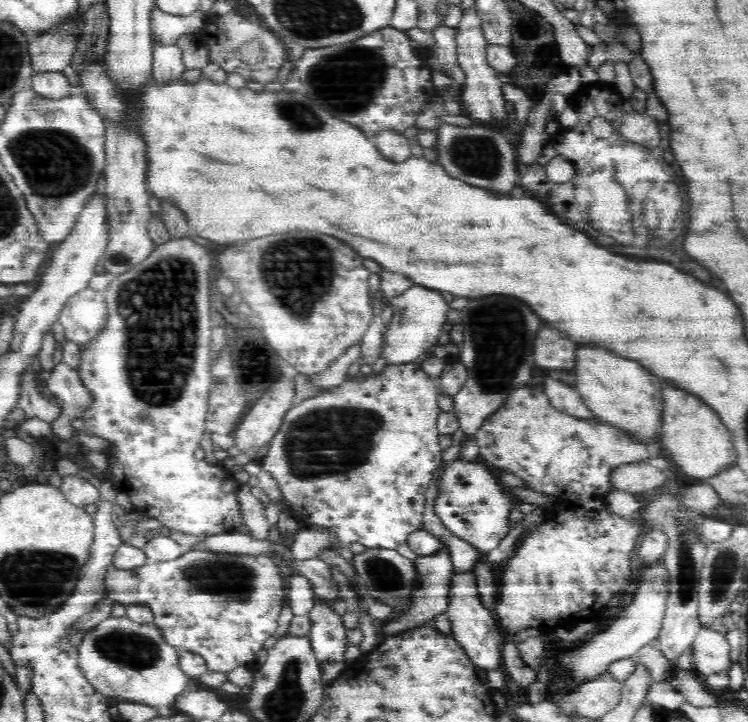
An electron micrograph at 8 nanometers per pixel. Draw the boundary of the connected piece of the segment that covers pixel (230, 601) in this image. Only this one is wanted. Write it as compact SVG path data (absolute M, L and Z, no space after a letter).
M184 550L182 555L171 561L149 561L144 565L137 565L132 569L118 569L110 567L106 572L104 581L102 581L102 599L110 600L113 604L120 605L134 605L144 604L148 605L153 613L153 620L159 624L164 633L167 634L168 642L178 647L182 651L189 651L192 653L201 654L207 662L209 670L214 672L228 672L236 666L247 666L250 661L256 660L256 653L264 647L264 643L268 638L273 636L278 628L278 617L283 608L283 601L286 600L283 588L283 578L280 576L280 569L270 557L236 557L222 555L212 555L212 553L204 553L204 551Z

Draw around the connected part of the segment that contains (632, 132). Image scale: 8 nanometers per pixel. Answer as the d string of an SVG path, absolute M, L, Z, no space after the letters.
M647 113L627 114L619 122L619 133L627 141L640 145L644 144L648 148L660 144L659 123Z

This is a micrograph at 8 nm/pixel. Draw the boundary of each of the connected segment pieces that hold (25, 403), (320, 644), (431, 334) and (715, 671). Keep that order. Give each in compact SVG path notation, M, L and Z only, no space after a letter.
M28 365L18 376L16 402L14 402L12 408L8 408L8 412L16 407L16 410L24 410L27 418L37 416L45 423L54 422L60 414L60 405L51 403L44 395L40 395L40 392L36 389L37 374L32 370L32 366Z
M314 591L313 606L306 617L310 621L307 638L323 668L323 682L330 684L346 664L344 652L348 644L347 628L342 616L336 613L333 602L320 600Z
M413 284L410 288L402 290L398 296L394 296L390 300L390 305L393 314L386 326L385 347L382 349L382 356L387 360L387 364L404 364L428 355L446 322L450 309L441 293Z
M702 627L692 644L693 670L701 677L728 674L732 660L727 633Z

